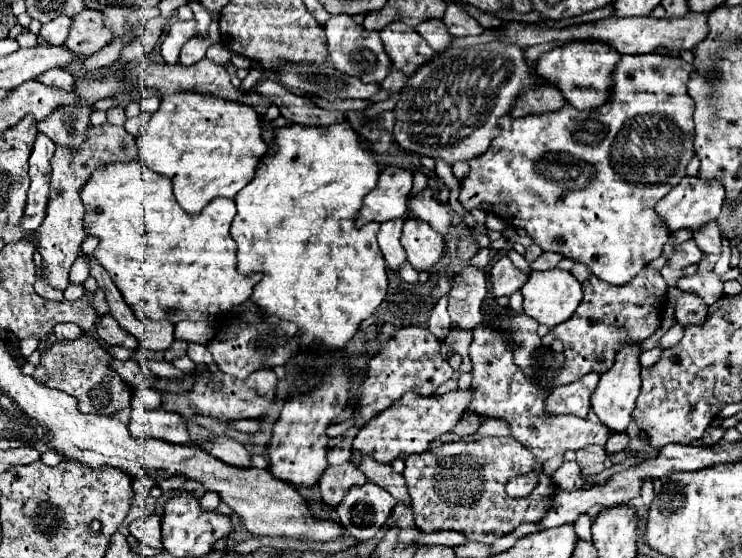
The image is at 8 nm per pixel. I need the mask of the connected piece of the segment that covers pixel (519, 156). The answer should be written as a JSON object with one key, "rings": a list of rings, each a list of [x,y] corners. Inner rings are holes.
{"rings":[[[622,56],[612,74],[608,102],[600,108],[576,110],[566,104],[556,112],[522,118],[502,116],[498,120],[500,134],[484,154],[472,160],[472,170],[462,180],[458,202],[466,210],[480,208],[506,220],[508,226],[524,228],[542,250],[560,252],[590,266],[600,280],[628,284],[648,262],[662,254],[668,228],[654,206],[682,180],[694,156],[694,100],[686,90],[692,68],[680,56]]]}

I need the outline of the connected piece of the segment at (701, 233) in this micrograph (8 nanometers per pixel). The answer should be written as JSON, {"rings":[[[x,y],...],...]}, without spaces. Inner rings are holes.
{"rings":[[[712,220],[712,224],[704,224],[694,232],[694,240],[696,244],[702,248],[702,252],[714,252],[720,254],[722,252],[722,242],[720,242],[720,228],[718,222]]]}

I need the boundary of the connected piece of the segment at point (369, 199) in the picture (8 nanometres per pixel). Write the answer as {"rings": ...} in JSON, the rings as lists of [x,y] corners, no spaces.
{"rings":[[[384,166],[378,186],[364,196],[362,208],[356,216],[356,226],[364,226],[366,222],[388,222],[394,218],[406,216],[406,202],[412,188],[414,174],[410,168],[400,166]]]}

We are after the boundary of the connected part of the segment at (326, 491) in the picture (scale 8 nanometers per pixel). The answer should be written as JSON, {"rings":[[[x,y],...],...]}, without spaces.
{"rings":[[[346,462],[340,466],[326,468],[324,474],[320,476],[318,486],[322,492],[322,500],[330,506],[336,506],[352,484],[364,484],[364,482],[366,478],[358,478],[358,470],[350,462]]]}

